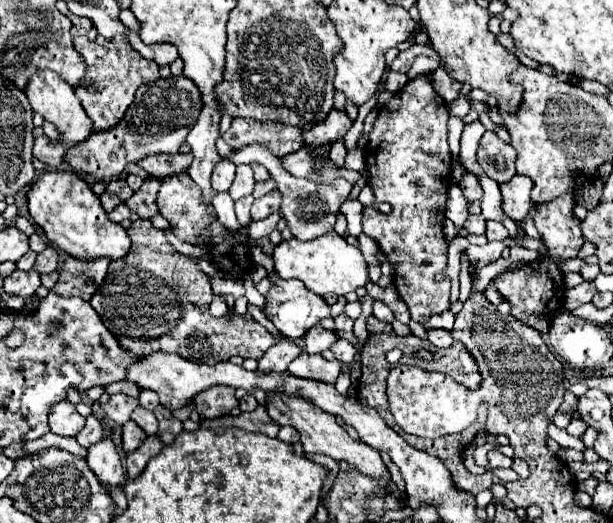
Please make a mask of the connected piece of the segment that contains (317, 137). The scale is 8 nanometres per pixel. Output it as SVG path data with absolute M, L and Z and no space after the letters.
M331 111L329 113L329 119L325 119L325 123L319 123L317 127L313 127L311 131L303 133L303 143L305 143L305 149L307 151L317 151L319 147L325 147L325 145L333 145L335 141L343 139L345 133L351 129L351 121L347 117L347 113L341 113L341 111Z

